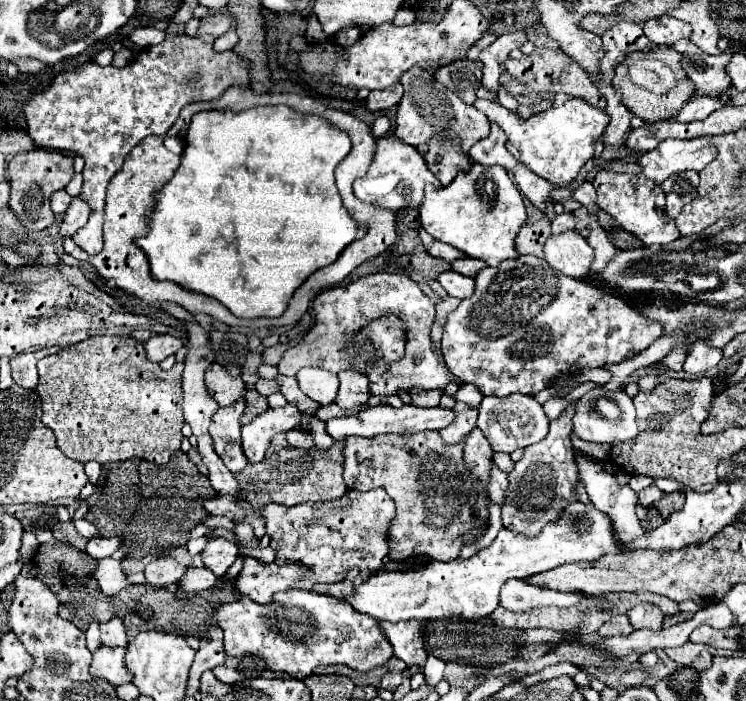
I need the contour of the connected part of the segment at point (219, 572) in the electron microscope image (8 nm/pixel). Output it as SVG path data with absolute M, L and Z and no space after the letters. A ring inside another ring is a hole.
M223 537L211 539L207 543L207 547L203 549L203 553L201 553L205 567L209 571L213 571L217 577L223 577L227 573L227 569L233 565L237 555L239 555L237 545L227 541L227 539L223 539Z

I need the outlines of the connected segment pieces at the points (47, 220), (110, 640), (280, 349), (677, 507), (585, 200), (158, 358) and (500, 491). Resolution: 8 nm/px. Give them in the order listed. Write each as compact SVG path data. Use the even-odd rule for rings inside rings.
M33 149L29 153L19 153L11 159L9 167L9 185L11 185L11 209L17 219L31 231L41 231L53 225L53 211L49 207L51 193L57 189L65 189L65 185L73 179L73 157L69 153Z
M113 617L107 623L101 623L101 643L107 647L125 647L125 627L119 617Z
M277 343L277 345L273 345L273 347L267 347L267 349L263 351L263 361L269 363L269 365L277 365L287 349L289 349L289 343Z
M673 491L669 495L663 495L659 501L655 501L653 507L663 515L663 519L667 519L673 511L681 511L683 503L685 503L685 493Z
M585 181L585 183L581 183L581 185L573 191L573 197L575 197L583 207L587 207L587 205L595 203L595 199L597 199L595 187L593 187L589 181Z
M153 335L147 343L145 343L145 353L147 359L153 363L161 363L165 357L175 355L177 349L181 347L181 339L171 337L171 335Z
M495 465L491 467L487 493L489 493L489 499L493 499L497 505L503 505L503 499L507 495L507 473L499 471L499 467L495 467Z

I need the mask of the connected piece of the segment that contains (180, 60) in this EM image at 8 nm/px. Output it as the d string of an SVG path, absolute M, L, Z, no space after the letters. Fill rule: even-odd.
M211 13L201 19L199 31L195 37L185 33L173 35L167 33L159 45L151 45L141 49L137 59L133 59L125 67L101 67L95 61L89 61L77 69L59 73L53 83L33 97L27 99L23 111L29 127L29 137L37 147L59 147L69 149L85 159L85 183L81 191L81 199L89 205L89 221L81 227L71 239L85 249L89 255L97 255L103 249L103 207L105 207L105 189L111 177L121 169L127 153L143 141L147 135L165 135L169 127L177 121L179 111L195 101L217 99L227 87L233 85L249 85L249 61L235 55L233 51L215 53L213 41L231 29L231 15L227 13Z

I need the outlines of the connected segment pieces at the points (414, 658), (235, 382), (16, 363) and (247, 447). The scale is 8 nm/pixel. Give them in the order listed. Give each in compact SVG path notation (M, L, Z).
M419 621L407 623L379 623L381 631L387 635L393 645L393 653L397 659L405 661L405 665L417 665L423 671L427 661L427 651L423 651L423 639L419 639Z
M213 363L207 369L205 385L207 385L207 391L211 393L211 397L221 407L231 405L245 391L245 383L241 379L235 379L231 375L227 375L227 371L223 371L223 367L219 367L219 363Z
M45 347L41 351L33 351L33 353L23 353L23 355L15 355L11 359L11 371L13 371L13 379L17 385L21 385L23 389L33 389L37 385L37 361L43 359L45 355L57 353L63 347Z
M287 403L279 409L267 409L263 415L257 415L251 423L243 425L243 453L249 463L259 463L265 457L265 451L271 443L271 437L301 425L301 413L295 405Z

